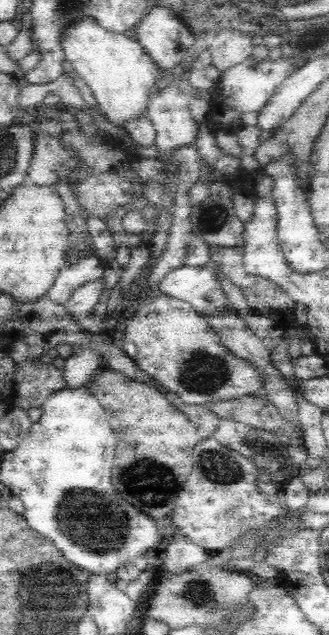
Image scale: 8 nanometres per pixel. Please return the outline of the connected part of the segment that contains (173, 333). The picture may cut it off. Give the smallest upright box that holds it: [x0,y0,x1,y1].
[125,294,262,405]

